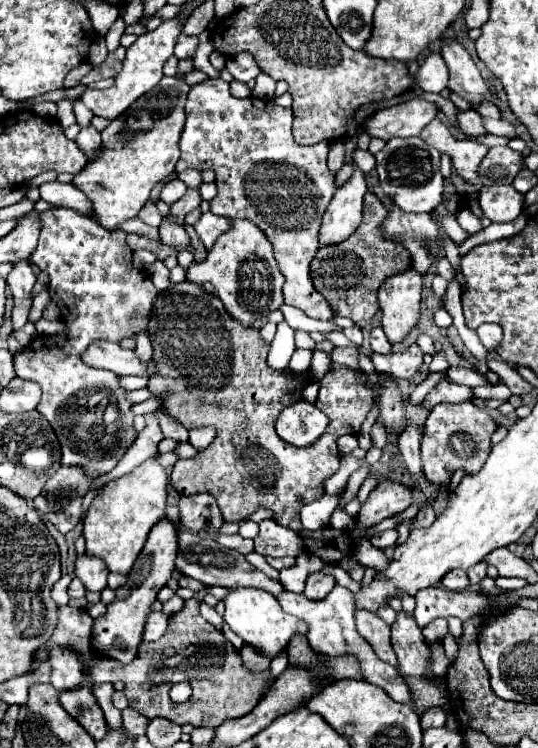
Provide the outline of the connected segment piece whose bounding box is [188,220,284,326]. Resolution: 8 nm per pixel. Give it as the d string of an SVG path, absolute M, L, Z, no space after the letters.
M234 220L232 228L216 240L206 260L200 262L198 266L190 266L188 278L200 285L210 282L216 288L216 294L222 300L228 314L244 326L250 326L256 320L266 318L272 310L284 304L282 298L284 276L276 266L270 242L252 222Z

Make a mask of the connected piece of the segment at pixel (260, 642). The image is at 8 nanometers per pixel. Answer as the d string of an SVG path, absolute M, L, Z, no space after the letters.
M242 586L230 588L222 602L226 606L224 622L230 626L230 630L238 634L244 642L256 646L268 656L276 656L290 642L294 634L306 634L304 622L284 614L278 600L260 588L242 588Z

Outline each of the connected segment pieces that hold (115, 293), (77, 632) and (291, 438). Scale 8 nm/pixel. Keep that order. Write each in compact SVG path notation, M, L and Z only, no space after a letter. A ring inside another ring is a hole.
M62 206L40 212L38 222L40 240L30 256L30 262L48 274L48 292L58 304L67 330L65 334L48 335L48 338L45 335L36 337L28 348L14 354L14 370L20 378L40 384L42 398L38 404L38 412L44 414L44 418L48 418L50 426L56 430L58 442L62 446L62 464L84 466L88 474L100 476L110 472L120 462L120 448L124 446L124 442L132 442L136 438L136 434L132 434L132 402L124 398L124 390L120 388L116 374L86 366L80 360L80 352L84 352L84 348L94 340L102 338L118 342L120 338L128 338L130 334L144 330L158 290L154 288L146 270L132 268L132 250L126 244L124 230L106 230L78 210Z
M186 600L184 608L174 614L168 622L166 634L156 642L140 642L136 658L128 664L122 664L112 658L98 660L98 654L92 646L92 628L94 620L86 610L76 610L64 606L58 610L58 624L52 634L52 642L58 646L72 646L78 650L82 672L88 674L92 682L124 682L124 694L128 698L128 706L138 710L148 718L168 718L170 722L184 726L190 724L194 728L216 728L224 720L234 720L250 714L250 710L258 704L260 692L268 690L274 682L270 670L250 672L240 652L216 630L208 624L200 612L196 600ZM176 682L190 682L192 696L190 700L176 704L170 700L168 692Z
M300 400L280 414L276 422L276 432L288 444L304 448L314 444L326 432L326 426L328 426L326 414L322 414L316 406L306 406L302 410Z

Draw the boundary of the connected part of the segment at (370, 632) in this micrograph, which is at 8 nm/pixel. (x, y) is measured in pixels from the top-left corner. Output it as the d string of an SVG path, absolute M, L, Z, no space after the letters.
M356 610L354 618L356 618L356 630L362 634L364 640L368 640L376 656L392 664L394 668L398 668L398 662L396 662L396 656L392 654L392 644L390 644L390 626L374 612L368 612L368 610Z

